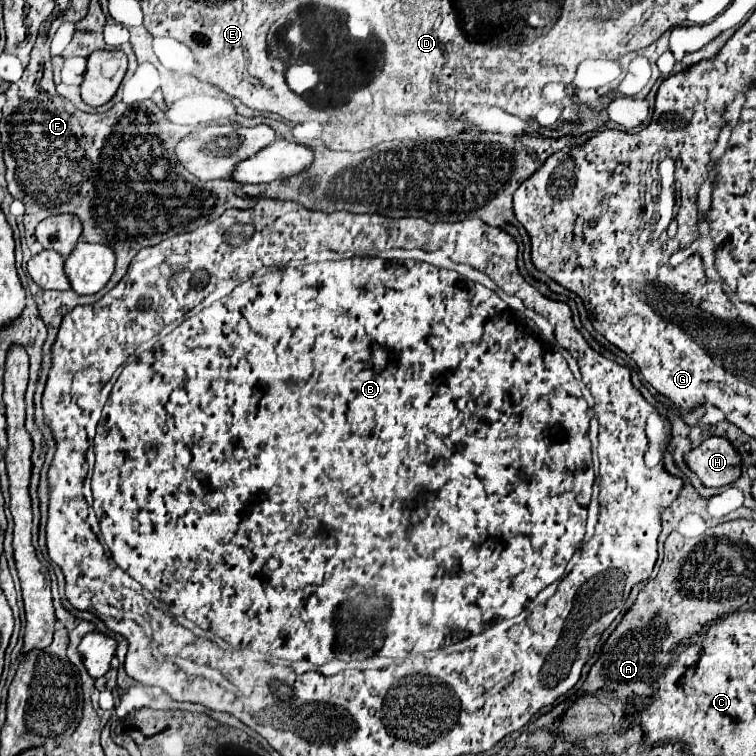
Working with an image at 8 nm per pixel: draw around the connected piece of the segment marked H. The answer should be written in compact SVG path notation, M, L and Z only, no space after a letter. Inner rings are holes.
M709 437L685 455L705 487L723 487L741 477L741 455L725 437Z

